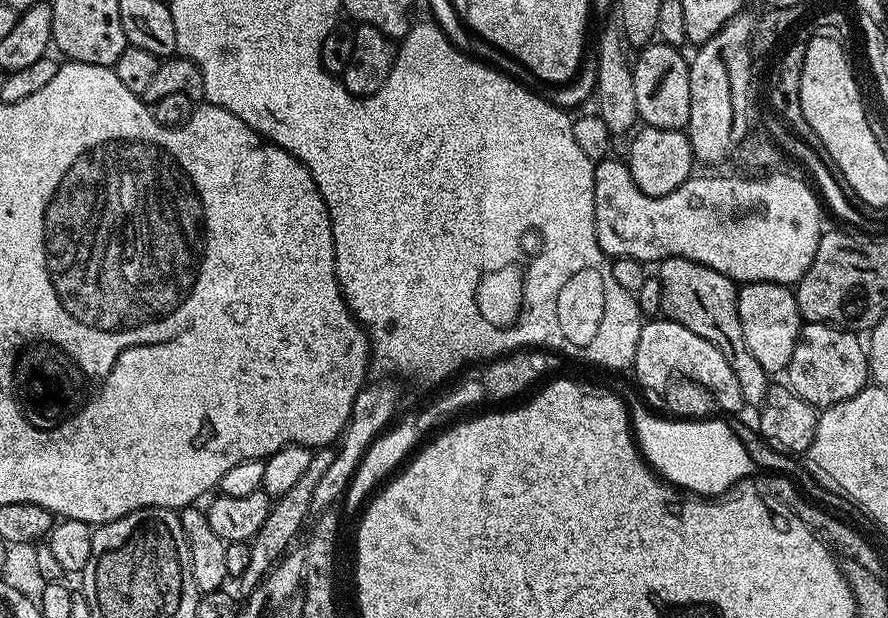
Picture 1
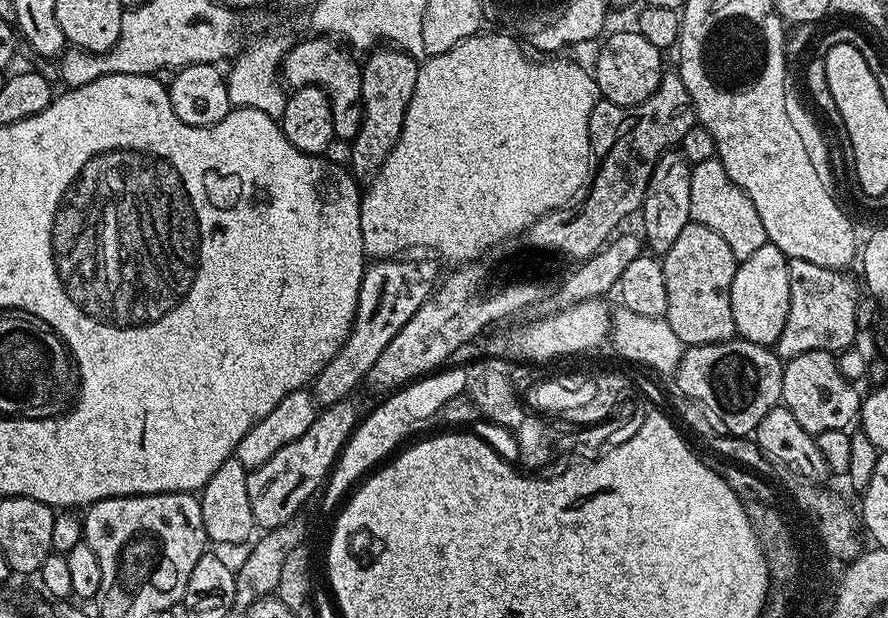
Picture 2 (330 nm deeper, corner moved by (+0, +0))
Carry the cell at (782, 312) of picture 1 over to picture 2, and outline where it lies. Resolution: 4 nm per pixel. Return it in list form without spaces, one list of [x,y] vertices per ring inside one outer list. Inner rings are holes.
[[[767,243],[759,247],[750,258],[737,263],[734,282],[730,286],[730,310],[734,314],[734,326],[743,339],[775,346],[782,334],[782,326],[786,326],[786,314],[790,314],[790,274],[788,273],[788,257],[778,246]]]

